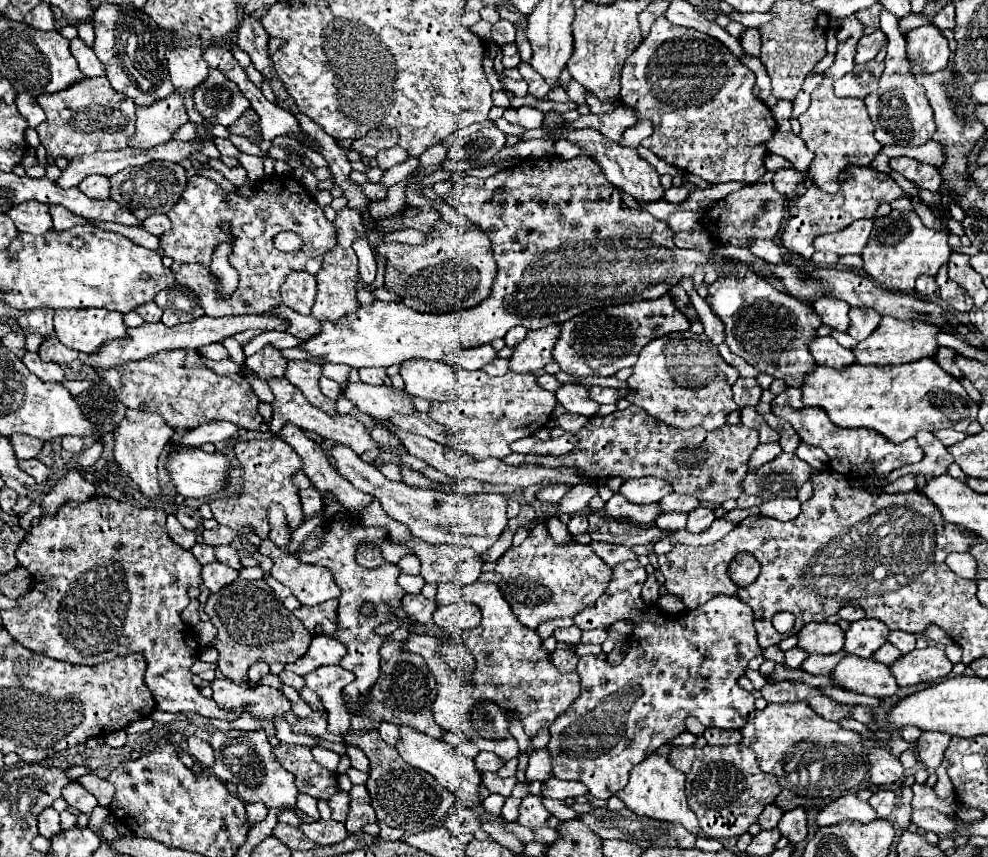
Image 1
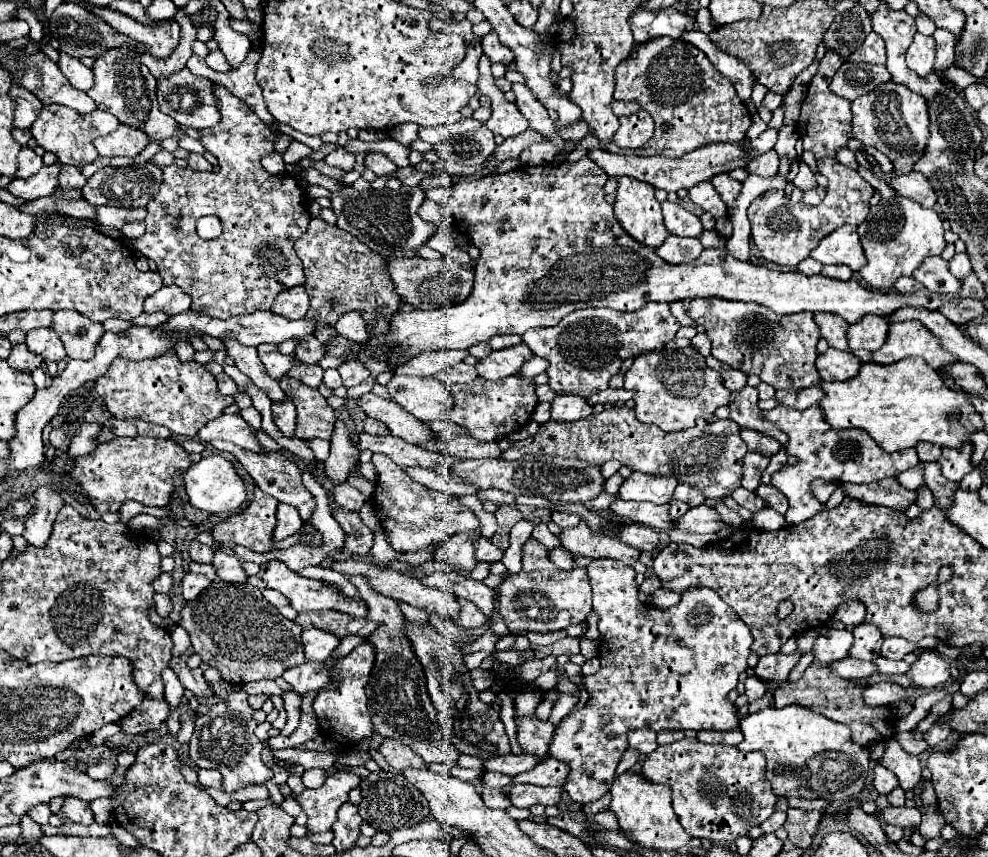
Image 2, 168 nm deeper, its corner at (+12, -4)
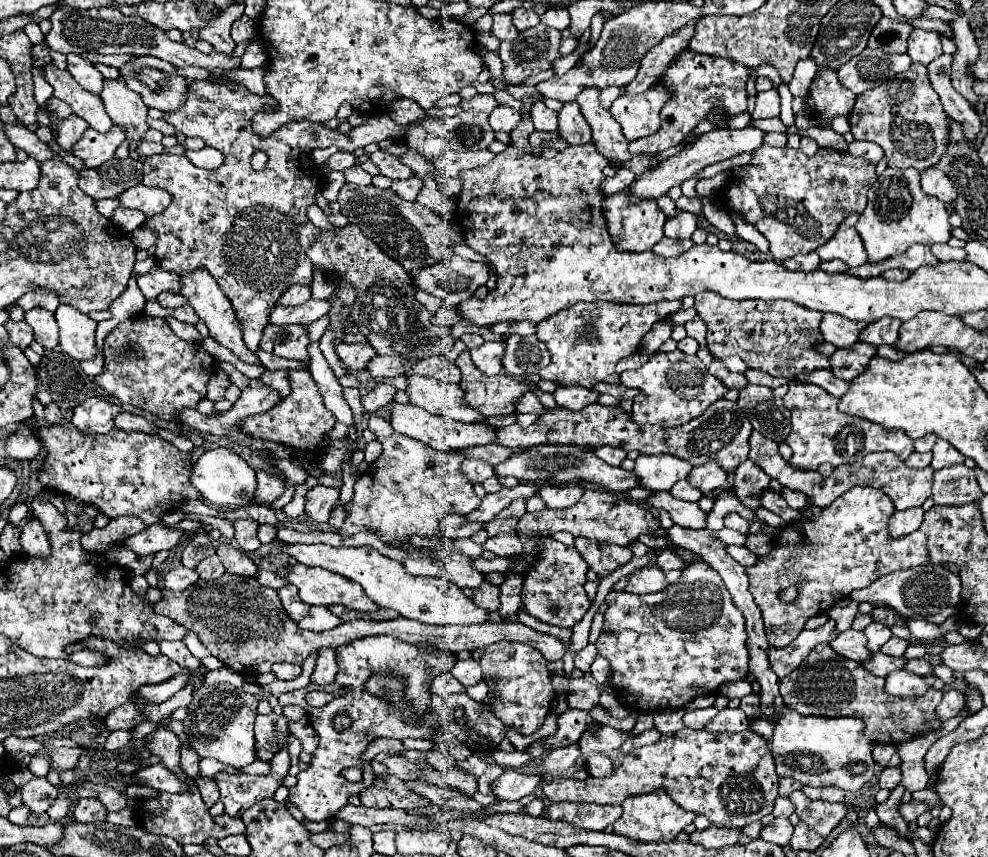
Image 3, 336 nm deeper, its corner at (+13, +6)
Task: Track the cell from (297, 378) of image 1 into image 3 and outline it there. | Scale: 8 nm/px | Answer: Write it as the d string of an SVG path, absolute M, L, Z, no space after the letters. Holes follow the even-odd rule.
M291 370L289 372L289 382L291 382L291 394L285 400L281 400L269 412L249 416L249 420L245 420L243 426L255 438L275 440L275 442L281 442L285 446L291 446L295 452L309 454L309 456L319 456L327 446L323 442L323 436L325 436L327 430L333 428L335 420L333 420L331 412L325 408L325 404L321 400L321 394L317 392L317 386L313 384L313 378L307 370Z

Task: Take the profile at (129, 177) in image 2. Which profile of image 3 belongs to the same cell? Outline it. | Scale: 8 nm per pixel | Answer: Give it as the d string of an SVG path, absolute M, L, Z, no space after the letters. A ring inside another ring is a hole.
M113 158L97 168L79 172L77 186L93 200L117 198L121 192L143 184L143 160Z

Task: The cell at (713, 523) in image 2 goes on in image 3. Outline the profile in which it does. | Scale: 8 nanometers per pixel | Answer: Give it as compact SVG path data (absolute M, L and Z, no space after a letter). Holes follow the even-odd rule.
M737 512L727 514L723 520L725 520L725 526L727 526L727 528L733 528L733 530L739 530L739 532L745 532L745 534L747 534L749 524L747 524L747 520L745 520L743 516L739 516Z

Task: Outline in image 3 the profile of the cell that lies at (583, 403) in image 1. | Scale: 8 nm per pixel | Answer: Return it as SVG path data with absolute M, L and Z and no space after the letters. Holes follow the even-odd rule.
M559 386L555 392L555 402L557 406L561 408L567 408L567 410L581 410L585 408L587 404L593 404L597 402L597 392L593 390L587 390L587 388L581 388L581 386Z

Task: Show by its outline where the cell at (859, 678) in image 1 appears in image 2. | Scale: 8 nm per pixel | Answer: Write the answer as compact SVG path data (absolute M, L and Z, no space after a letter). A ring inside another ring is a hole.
M896 682L872 684L864 690L864 700L870 706L892 706L904 698L906 698L906 690Z

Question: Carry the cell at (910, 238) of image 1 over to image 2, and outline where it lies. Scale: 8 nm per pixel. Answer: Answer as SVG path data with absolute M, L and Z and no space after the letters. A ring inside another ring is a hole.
M900 194L872 206L868 218L858 226L858 234L868 258L868 264L858 274L870 288L882 292L892 290L892 284L900 276L912 276L924 258L942 254L946 246L942 218L936 210L926 210L918 202L902 198Z

